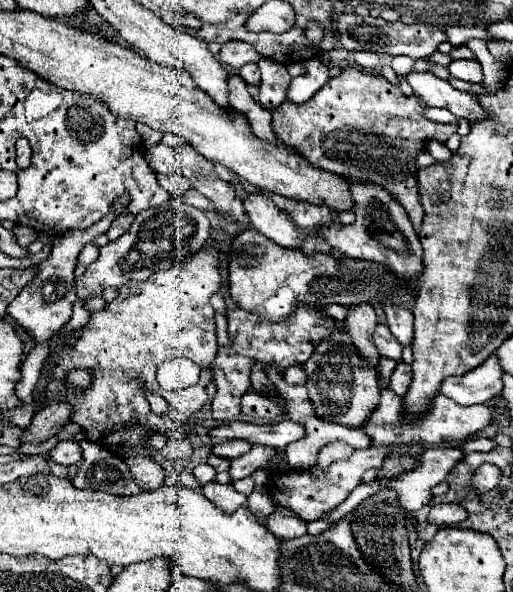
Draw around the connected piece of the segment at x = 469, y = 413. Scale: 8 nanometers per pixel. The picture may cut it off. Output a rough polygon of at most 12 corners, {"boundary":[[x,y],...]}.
{"boundary":[[380,389],[360,429],[374,445],[464,441],[492,419],[488,405],[444,395],[408,419],[404,397]]}

